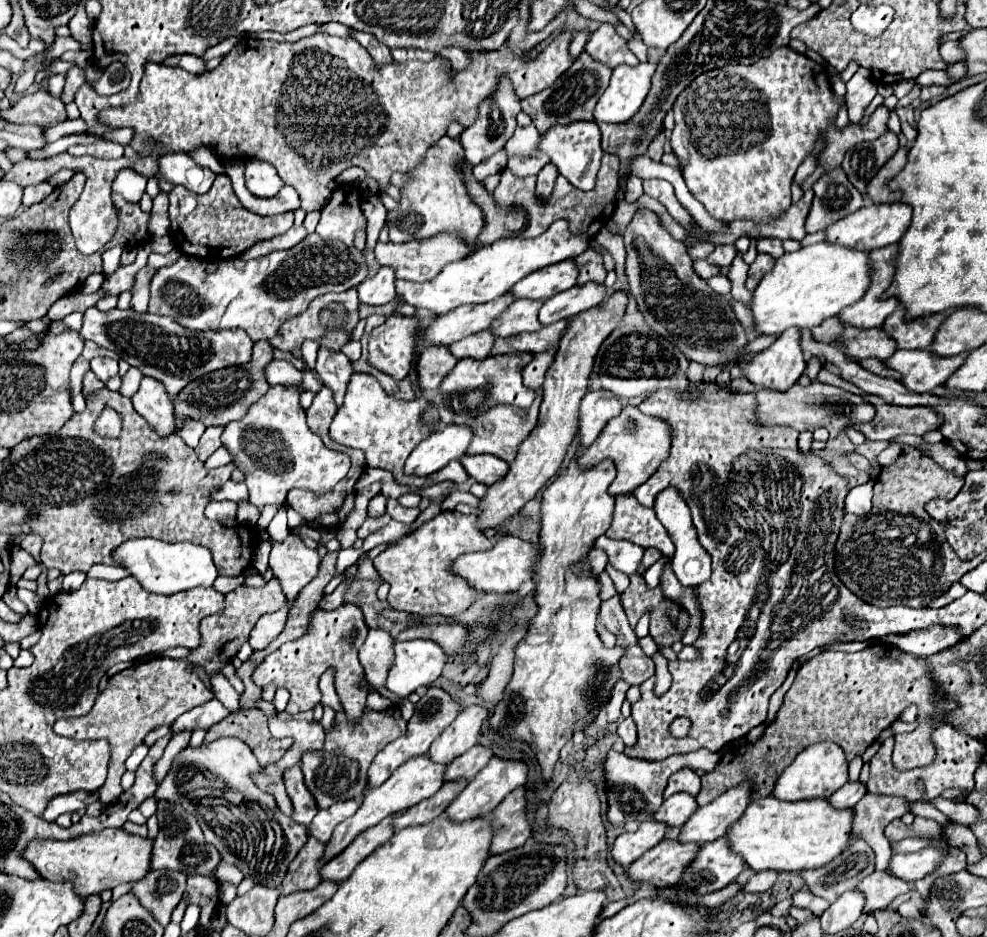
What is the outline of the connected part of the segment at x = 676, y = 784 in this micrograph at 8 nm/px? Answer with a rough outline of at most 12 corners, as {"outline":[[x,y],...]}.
{"outline":[[688,768],[672,774],[664,798],[686,792],[698,796],[700,776]]}

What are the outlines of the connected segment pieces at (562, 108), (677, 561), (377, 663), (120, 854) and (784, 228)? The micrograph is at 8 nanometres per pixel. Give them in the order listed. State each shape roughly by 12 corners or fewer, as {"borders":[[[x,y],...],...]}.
{"borders":[[[590,54],[522,100],[540,134],[592,120],[612,68]],[[676,490],[656,498],[656,516],[676,552],[682,586],[710,578],[710,556],[698,544],[690,508]],[[370,628],[358,650],[364,676],[384,686],[392,664],[392,636]],[[126,830],[36,838],[22,856],[88,898],[150,872],[152,840]],[[812,190],[772,222],[732,220],[726,232],[710,232],[708,242],[802,240]]]}

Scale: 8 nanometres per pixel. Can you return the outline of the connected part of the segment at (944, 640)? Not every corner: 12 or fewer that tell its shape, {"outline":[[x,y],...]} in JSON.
{"outline":[[920,630],[884,640],[928,658],[960,640],[956,630]]}

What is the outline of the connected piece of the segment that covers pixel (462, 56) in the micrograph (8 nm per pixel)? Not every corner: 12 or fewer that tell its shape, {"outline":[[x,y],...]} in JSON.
{"outline":[[460,48],[438,50],[438,56],[448,58],[454,70],[470,64]]}

